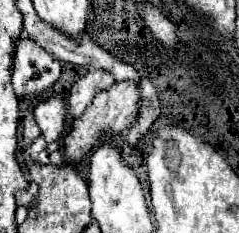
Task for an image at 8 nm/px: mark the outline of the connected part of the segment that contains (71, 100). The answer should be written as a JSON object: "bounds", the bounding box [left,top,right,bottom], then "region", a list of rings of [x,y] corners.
{"bounds":[67,69,115,117],"region":[[[91,69],[87,75],[83,75],[71,89],[67,103],[69,103],[69,111],[73,117],[81,117],[83,111],[91,105],[93,97],[103,91],[109,89],[115,83],[115,79],[109,73],[103,73],[101,69]]]}

